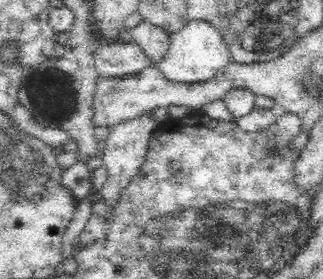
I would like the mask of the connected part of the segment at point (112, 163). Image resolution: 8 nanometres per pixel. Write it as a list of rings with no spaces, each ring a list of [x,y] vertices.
[[[146,115],[110,127],[110,133],[104,143],[104,149],[100,152],[109,175],[107,175],[107,181],[105,181],[103,189],[96,191],[96,196],[94,197],[106,209],[107,217],[103,222],[110,222],[111,217],[115,217],[115,205],[121,199],[123,189],[127,189],[127,185],[130,185],[139,169],[143,166],[151,135],[159,124],[160,122],[151,115]]]

